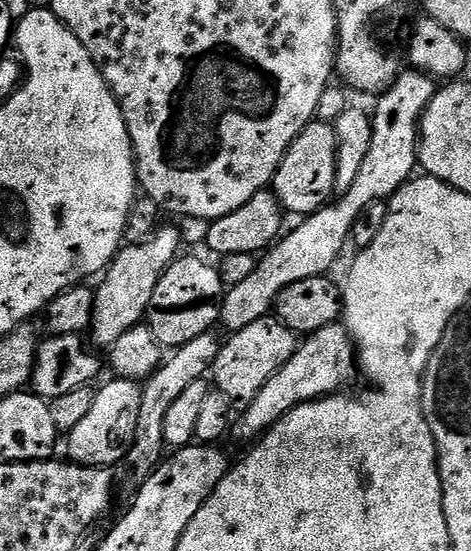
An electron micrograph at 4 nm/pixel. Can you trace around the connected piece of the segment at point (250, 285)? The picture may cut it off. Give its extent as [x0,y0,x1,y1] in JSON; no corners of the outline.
[219,71,438,333]

